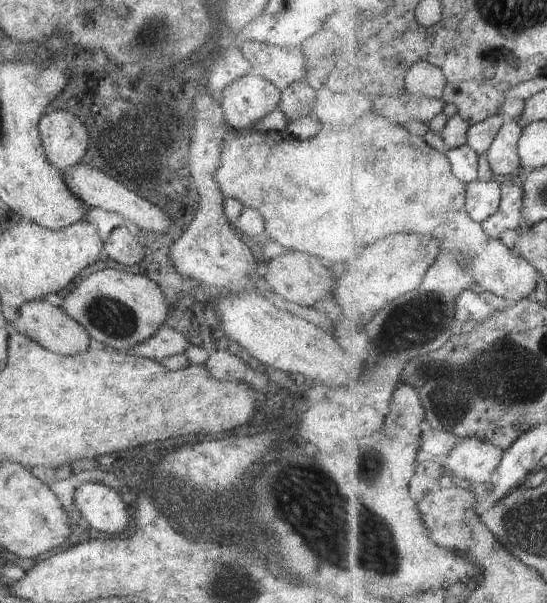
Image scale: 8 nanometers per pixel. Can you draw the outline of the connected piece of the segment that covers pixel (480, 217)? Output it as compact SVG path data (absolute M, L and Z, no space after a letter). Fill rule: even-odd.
M476 181L467 185L467 209L479 223L486 222L500 209L503 201L502 183Z

